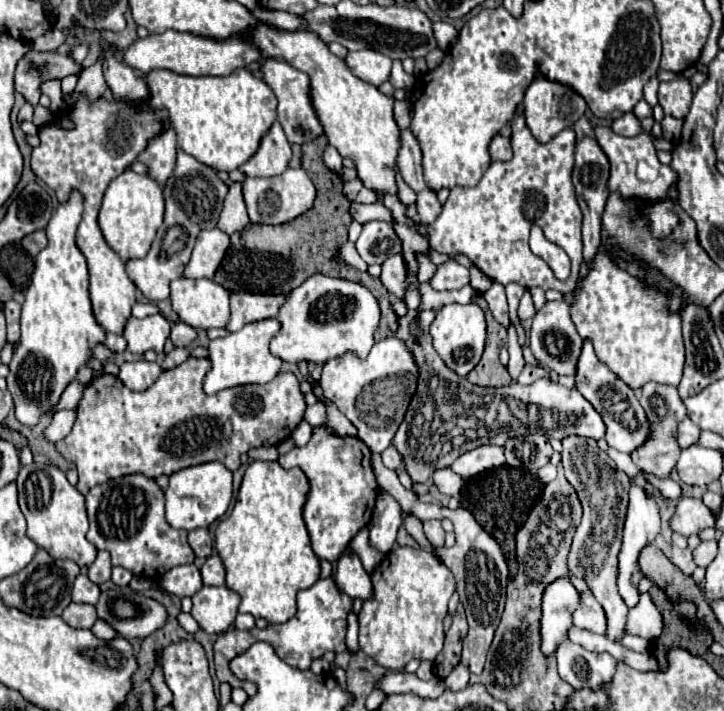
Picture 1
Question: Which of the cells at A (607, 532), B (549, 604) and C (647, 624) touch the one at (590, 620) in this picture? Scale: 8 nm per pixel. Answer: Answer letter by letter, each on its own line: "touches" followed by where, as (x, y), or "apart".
A: touches (603, 609)
B: touches (575, 610)
C: apart

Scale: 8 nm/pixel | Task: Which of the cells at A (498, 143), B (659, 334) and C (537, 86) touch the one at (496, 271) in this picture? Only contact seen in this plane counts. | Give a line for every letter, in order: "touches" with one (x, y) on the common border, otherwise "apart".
A: touches (511, 151)
B: touches (574, 287)
C: touches (532, 133)

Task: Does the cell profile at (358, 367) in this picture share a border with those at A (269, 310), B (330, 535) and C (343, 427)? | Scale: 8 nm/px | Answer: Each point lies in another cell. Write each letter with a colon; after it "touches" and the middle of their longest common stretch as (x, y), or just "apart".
A: apart
B: touches (364, 443)
C: touches (344, 415)

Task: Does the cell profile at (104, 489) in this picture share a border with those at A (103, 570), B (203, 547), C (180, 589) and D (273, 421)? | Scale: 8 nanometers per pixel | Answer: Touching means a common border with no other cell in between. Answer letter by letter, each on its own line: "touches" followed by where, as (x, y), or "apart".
A: touches (109, 554)
B: touches (190, 546)
C: touches (172, 567)
D: touches (121, 476)

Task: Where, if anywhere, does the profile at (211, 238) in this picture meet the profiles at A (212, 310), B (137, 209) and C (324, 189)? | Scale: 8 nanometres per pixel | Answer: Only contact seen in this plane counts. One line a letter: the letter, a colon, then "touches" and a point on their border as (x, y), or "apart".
A: touches (198, 278)
B: apart
C: touches (223, 258)

